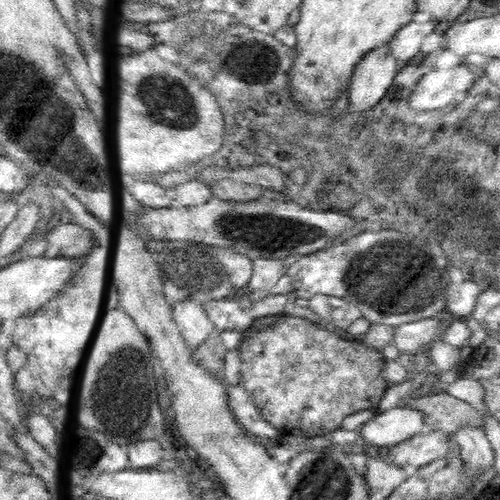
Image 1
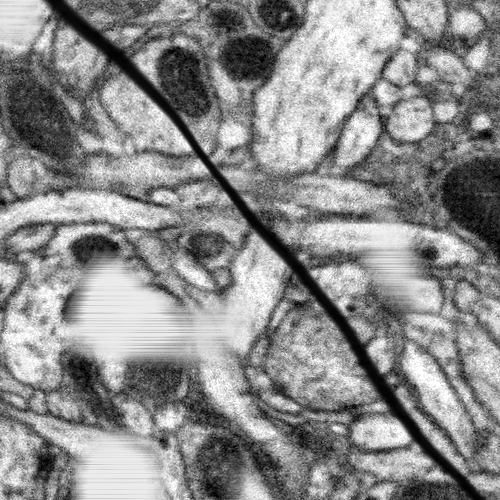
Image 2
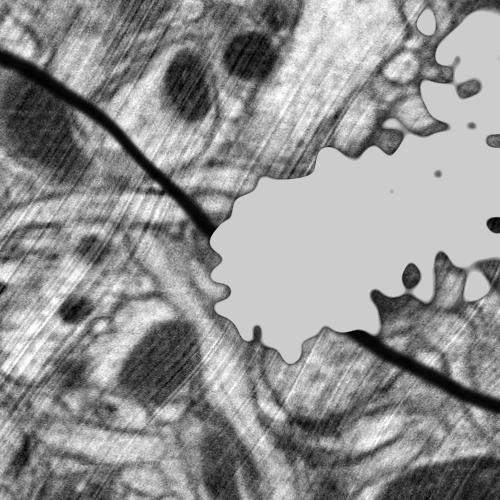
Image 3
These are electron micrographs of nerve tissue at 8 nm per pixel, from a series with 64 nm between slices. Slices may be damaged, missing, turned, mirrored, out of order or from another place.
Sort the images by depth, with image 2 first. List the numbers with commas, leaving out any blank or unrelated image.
2, 3, 1

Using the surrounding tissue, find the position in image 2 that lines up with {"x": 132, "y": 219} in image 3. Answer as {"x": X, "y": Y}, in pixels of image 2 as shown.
{"x": 132, "y": 223}

